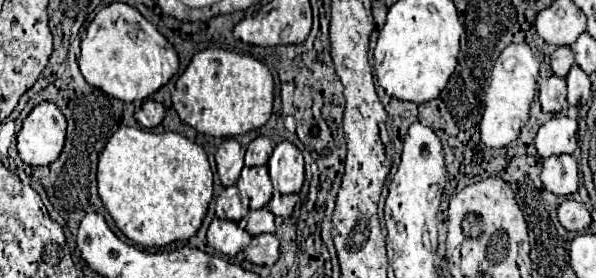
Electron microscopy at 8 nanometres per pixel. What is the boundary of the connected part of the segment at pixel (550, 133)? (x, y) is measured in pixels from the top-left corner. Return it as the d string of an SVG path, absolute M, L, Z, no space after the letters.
M565 114L553 116L539 128L535 148L541 158L549 158L553 154L573 154L577 148L577 122Z

